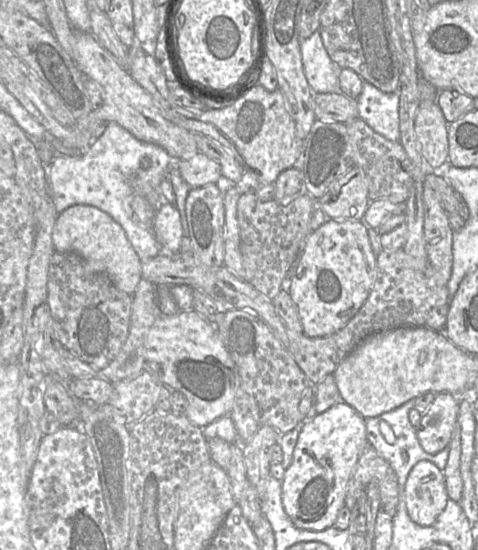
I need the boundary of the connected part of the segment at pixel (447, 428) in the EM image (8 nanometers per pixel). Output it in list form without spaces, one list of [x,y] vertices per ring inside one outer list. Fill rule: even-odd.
[[[448,393],[437,394],[422,415],[416,435],[423,450],[437,454],[449,446],[455,431],[459,400]]]

